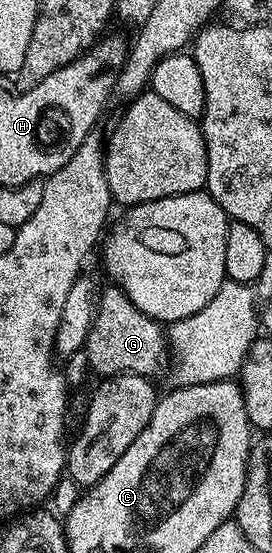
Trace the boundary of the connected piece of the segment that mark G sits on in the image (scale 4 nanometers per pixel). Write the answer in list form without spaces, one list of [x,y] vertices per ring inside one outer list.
[[[116,286],[102,287],[97,297],[97,313],[93,316],[93,325],[85,339],[84,350],[89,360],[88,367],[98,372],[98,377],[122,376],[125,372],[133,372],[136,376],[156,377],[160,370],[161,363],[167,360],[167,332],[158,321],[152,320],[127,294],[123,289]]]

